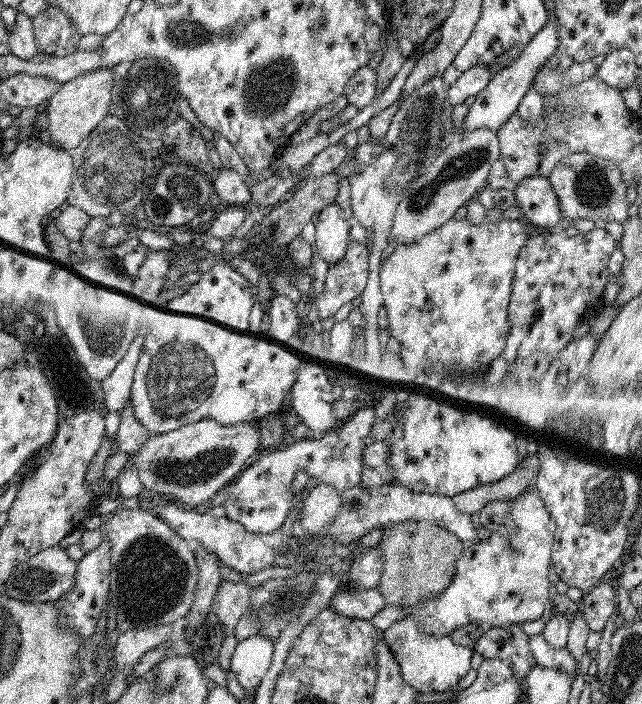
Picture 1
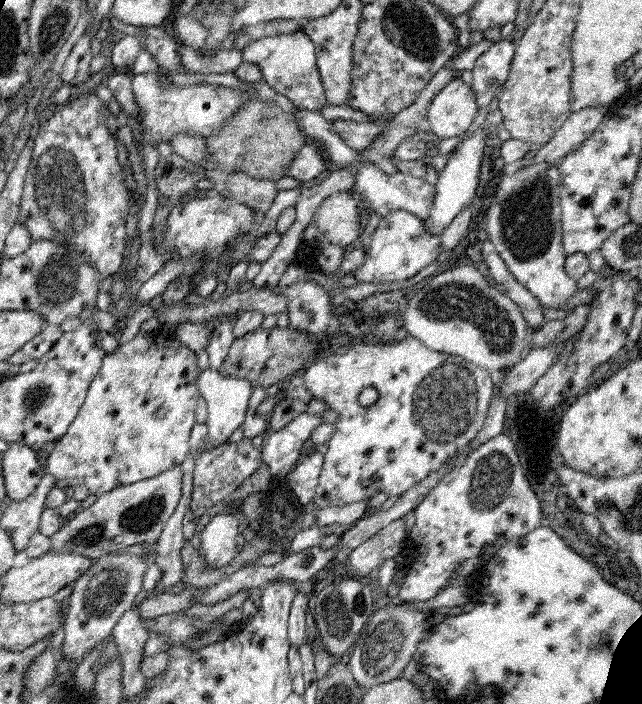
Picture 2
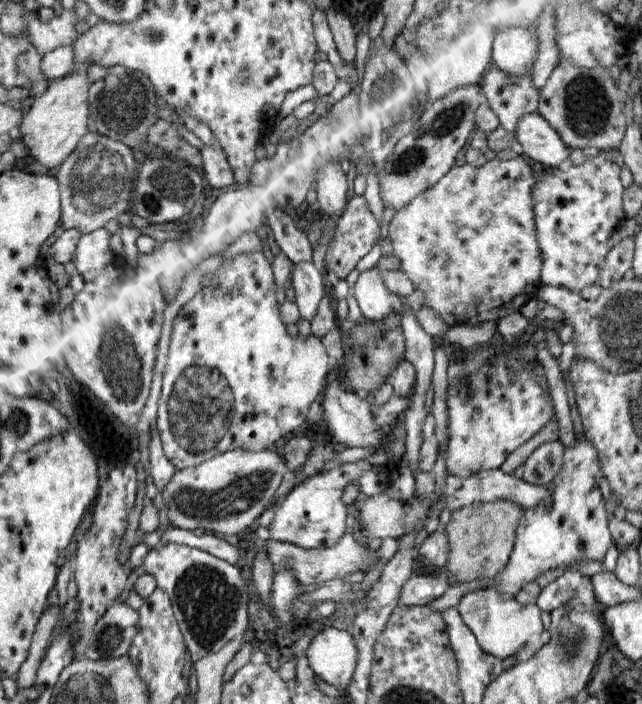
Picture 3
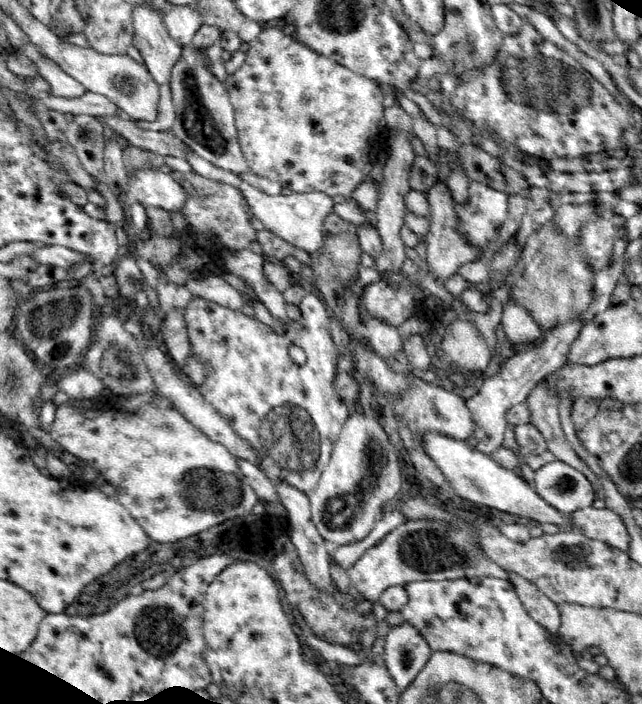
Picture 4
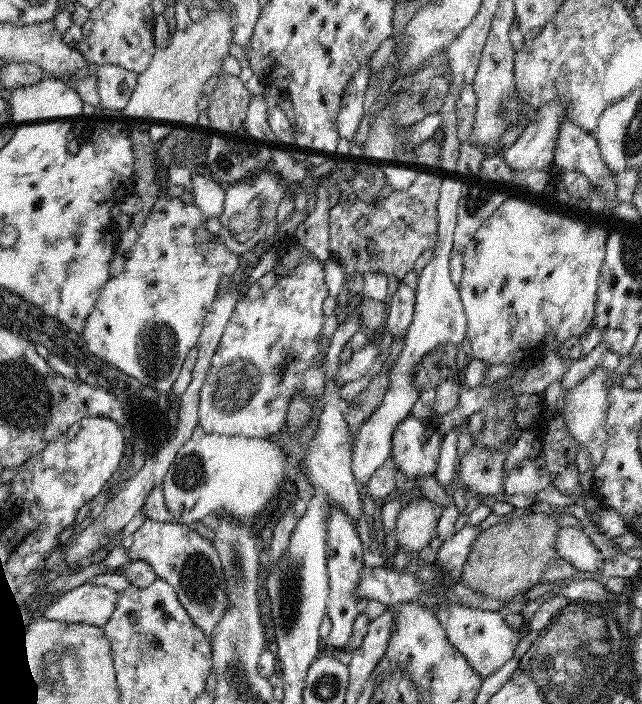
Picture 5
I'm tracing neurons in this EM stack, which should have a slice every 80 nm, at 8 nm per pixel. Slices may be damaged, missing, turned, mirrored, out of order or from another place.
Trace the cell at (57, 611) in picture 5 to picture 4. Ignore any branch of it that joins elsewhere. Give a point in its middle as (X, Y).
(407, 653)

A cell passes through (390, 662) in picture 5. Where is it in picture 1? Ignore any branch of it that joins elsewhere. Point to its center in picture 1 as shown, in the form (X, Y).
(393, 696)

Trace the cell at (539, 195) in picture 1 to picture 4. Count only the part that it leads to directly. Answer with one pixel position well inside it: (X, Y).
(265, 3)

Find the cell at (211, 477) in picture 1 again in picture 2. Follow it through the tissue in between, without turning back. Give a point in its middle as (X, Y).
(457, 311)

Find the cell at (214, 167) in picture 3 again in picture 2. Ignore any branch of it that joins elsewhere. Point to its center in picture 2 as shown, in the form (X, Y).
(296, 631)

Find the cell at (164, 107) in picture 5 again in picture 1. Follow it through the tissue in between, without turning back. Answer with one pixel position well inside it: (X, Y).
(81, 105)

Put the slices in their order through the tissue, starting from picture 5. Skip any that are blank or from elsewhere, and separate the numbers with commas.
5, 4, 2, 3, 1

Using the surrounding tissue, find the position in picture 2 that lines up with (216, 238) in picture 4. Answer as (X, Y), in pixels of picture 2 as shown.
(252, 480)

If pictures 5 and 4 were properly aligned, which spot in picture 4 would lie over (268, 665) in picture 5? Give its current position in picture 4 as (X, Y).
(521, 525)

